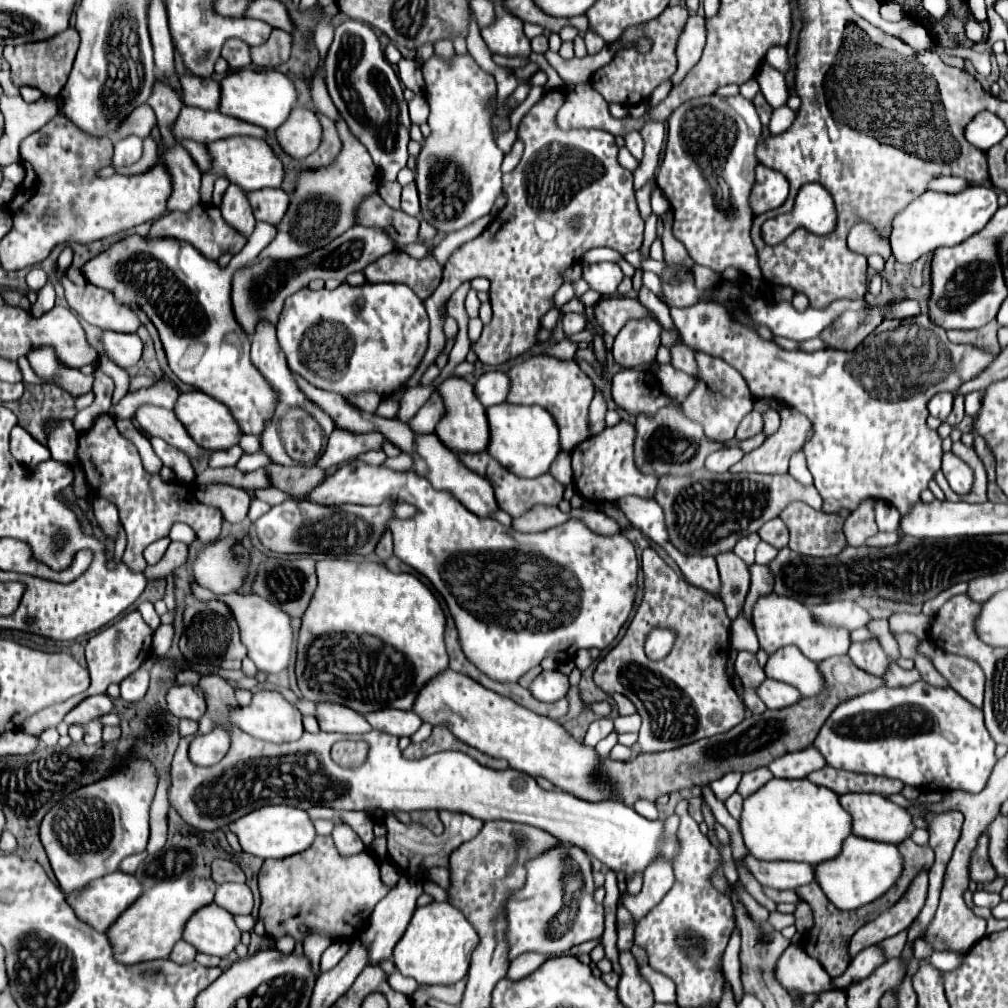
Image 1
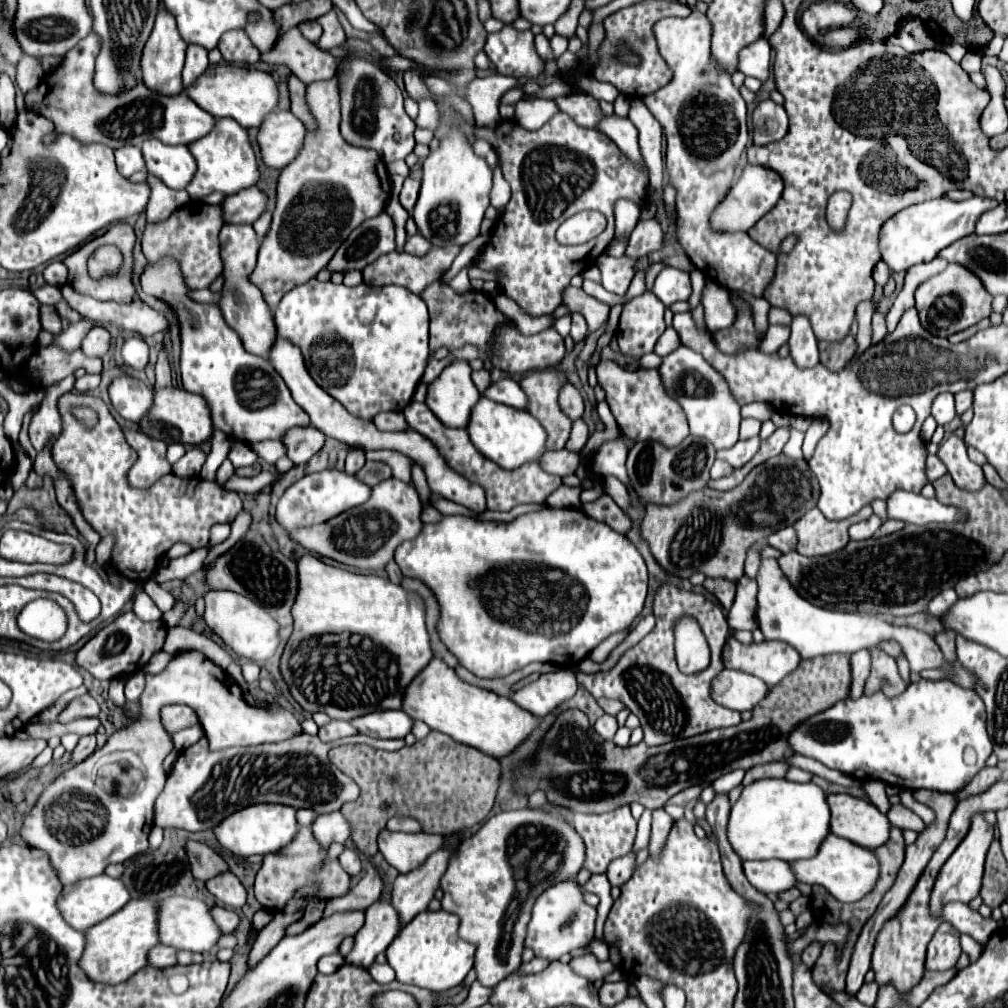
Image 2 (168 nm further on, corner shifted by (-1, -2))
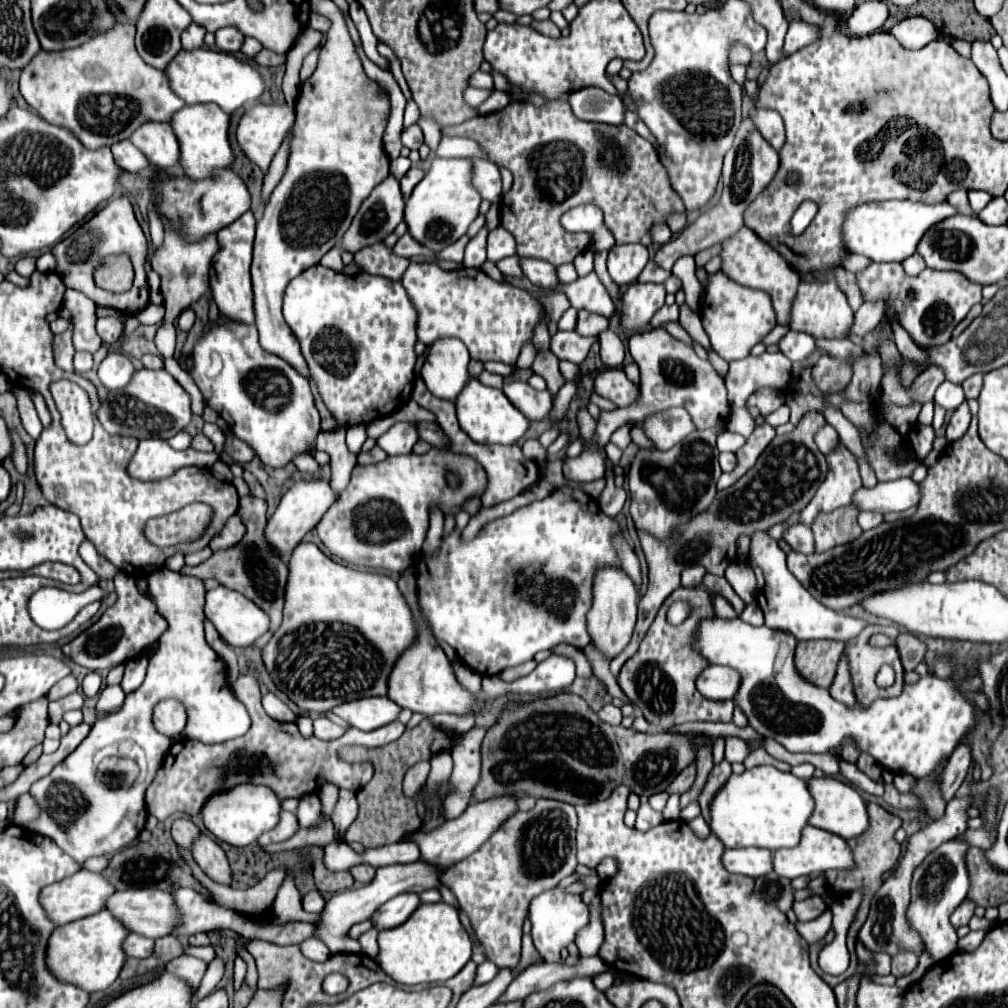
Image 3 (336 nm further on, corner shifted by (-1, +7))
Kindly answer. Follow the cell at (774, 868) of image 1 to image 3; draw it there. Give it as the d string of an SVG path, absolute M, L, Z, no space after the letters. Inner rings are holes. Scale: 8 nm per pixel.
M740 848L724 852L724 868L732 874L760 878L772 872L772 850L766 848Z

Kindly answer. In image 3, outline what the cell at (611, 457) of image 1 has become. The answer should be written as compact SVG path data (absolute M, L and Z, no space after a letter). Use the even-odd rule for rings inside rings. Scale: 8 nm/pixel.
M626 424L626 426L622 426L620 430L616 430L616 432L612 434L610 442L616 444L620 450L624 450L624 448L630 444L630 426Z

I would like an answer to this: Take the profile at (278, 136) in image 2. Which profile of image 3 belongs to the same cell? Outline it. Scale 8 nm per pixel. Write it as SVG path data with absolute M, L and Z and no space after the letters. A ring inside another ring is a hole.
M256 104L250 110L246 110L246 114L242 116L242 120L238 124L238 130L236 130L238 144L244 150L244 154L256 166L262 168L264 174L268 172L268 166L270 166L272 158L276 156L276 152L280 150L282 142L290 134L290 130L294 126L294 120L296 120L294 118L294 108L288 106L288 104L284 104L284 106L278 106L278 104Z

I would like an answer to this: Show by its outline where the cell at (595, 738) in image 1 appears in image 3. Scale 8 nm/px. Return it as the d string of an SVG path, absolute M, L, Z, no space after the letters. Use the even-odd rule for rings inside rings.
M606 704L600 712L598 712L600 720L604 720L606 724L612 724L612 726L618 726L620 720L622 720L622 714L620 714L620 708L616 708L614 704Z

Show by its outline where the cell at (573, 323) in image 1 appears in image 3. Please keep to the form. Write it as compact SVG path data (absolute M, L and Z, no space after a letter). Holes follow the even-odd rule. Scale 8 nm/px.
M580 310L578 312L576 332L580 336L598 336L606 328L608 328L608 318L606 316L592 314L592 312L586 312L586 310Z

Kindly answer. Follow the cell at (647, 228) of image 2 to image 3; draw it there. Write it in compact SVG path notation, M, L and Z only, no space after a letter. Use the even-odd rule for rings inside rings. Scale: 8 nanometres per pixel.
M658 222L658 224L654 224L654 226L650 228L650 236L652 236L652 242L654 242L654 244L662 246L662 244L670 242L672 232L670 232L670 228L668 228L666 222Z

